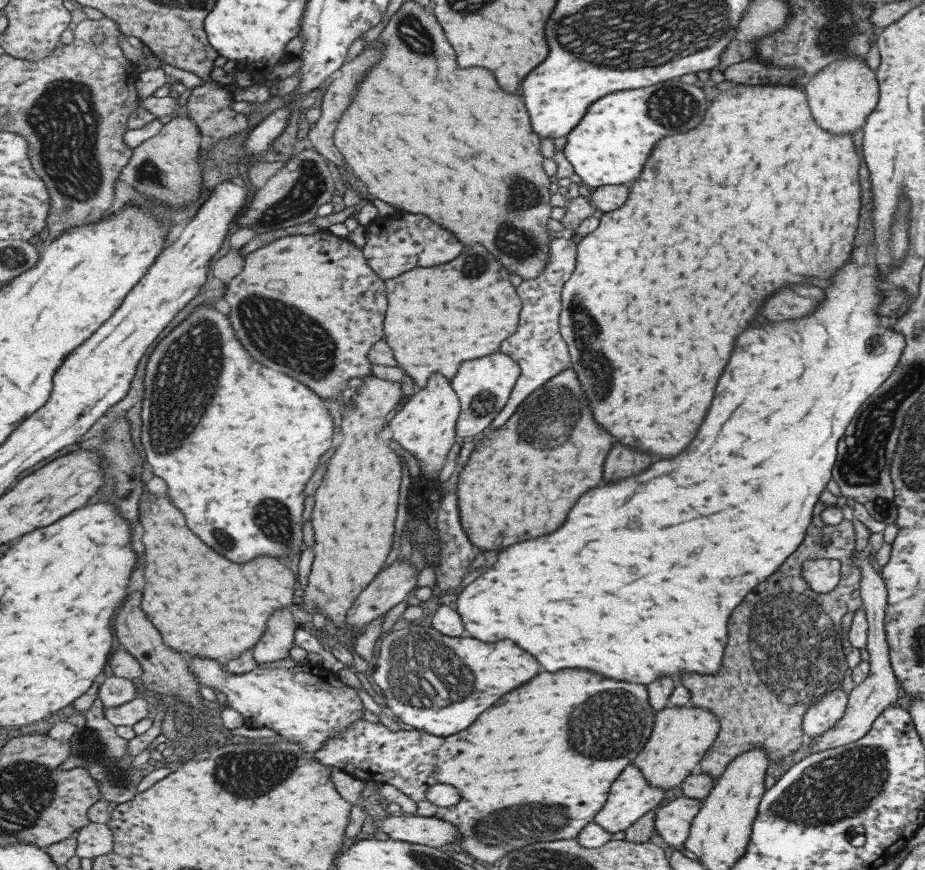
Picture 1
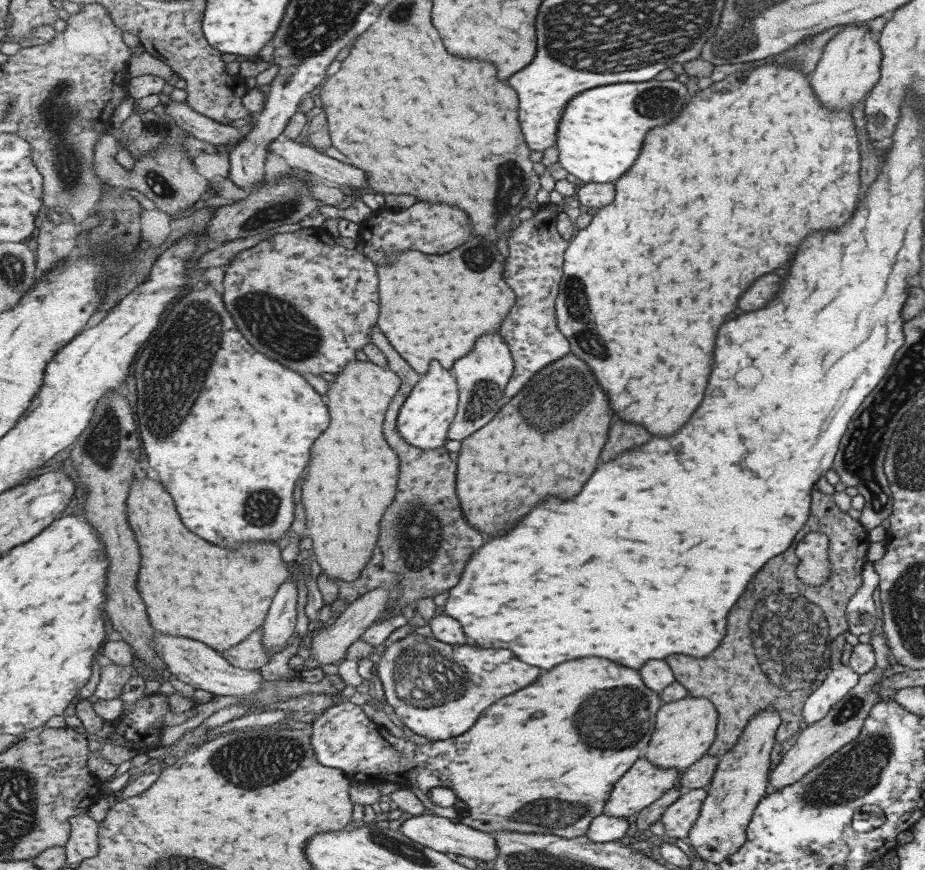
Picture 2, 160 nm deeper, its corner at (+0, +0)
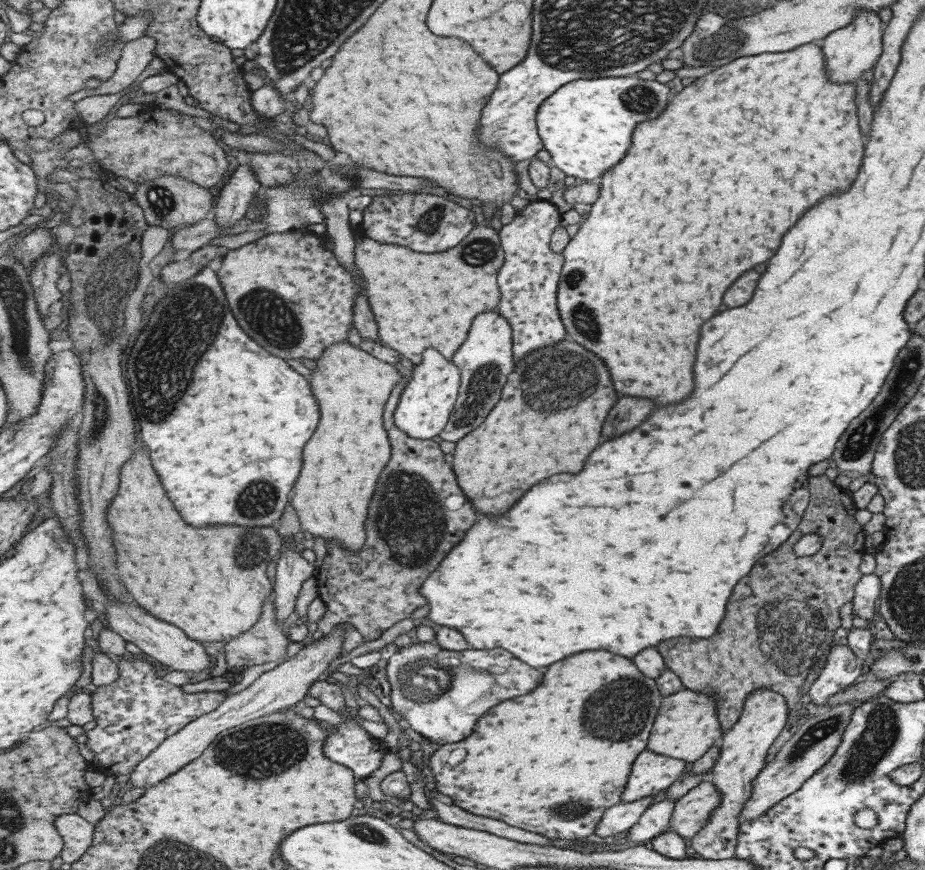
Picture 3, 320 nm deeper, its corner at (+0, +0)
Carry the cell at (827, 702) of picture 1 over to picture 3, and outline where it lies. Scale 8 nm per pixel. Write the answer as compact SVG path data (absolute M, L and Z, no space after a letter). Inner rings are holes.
M831 644L821 671L807 688L809 701L816 706L823 704L829 696L852 685L864 670L862 660L847 645Z

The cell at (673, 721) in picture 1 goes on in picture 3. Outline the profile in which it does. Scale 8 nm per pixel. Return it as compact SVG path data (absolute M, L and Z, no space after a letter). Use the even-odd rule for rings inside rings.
M681 689L662 697L647 739L647 750L687 764L703 756L722 737L718 721L718 700L711 693Z

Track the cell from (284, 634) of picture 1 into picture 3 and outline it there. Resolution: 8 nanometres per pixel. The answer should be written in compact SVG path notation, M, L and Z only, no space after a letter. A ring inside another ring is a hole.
M295 536L285 539L281 557L276 564L275 606L280 621L287 620L295 612L295 604L303 582L313 576L315 566L307 562L297 549Z

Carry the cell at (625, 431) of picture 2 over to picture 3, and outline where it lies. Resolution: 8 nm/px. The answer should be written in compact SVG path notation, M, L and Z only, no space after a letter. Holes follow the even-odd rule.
M619 398L603 422L603 434L607 436L601 436L601 440L609 440L623 432L629 432L647 418L651 408L653 404L649 404L647 398Z

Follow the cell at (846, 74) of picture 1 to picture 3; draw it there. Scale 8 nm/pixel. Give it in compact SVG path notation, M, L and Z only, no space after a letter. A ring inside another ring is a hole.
M859 9L849 24L822 38L820 47L824 56L825 76L832 83L853 83L863 72L873 68L877 57L881 54L882 29L883 23L877 13Z

